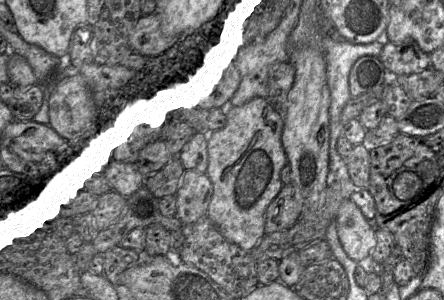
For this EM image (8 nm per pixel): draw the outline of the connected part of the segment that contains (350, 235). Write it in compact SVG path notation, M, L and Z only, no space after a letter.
M350 199L344 200L336 215L340 243L349 258L360 262L369 257L376 245L376 228Z

